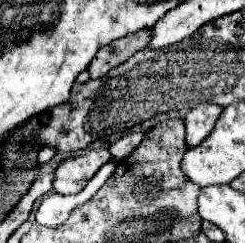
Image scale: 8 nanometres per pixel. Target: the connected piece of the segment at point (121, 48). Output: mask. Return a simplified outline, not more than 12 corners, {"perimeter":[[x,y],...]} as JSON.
{"perimeter":[[152,29],[120,37],[94,55],[88,65],[92,79],[148,47]]}

